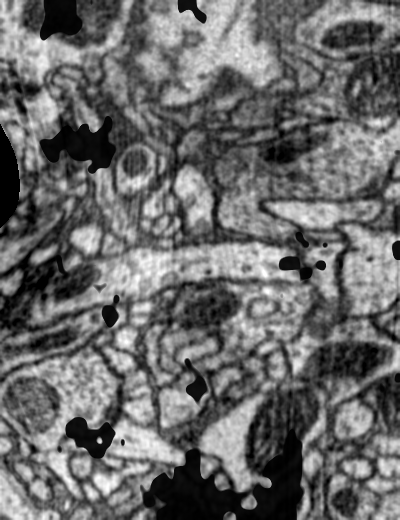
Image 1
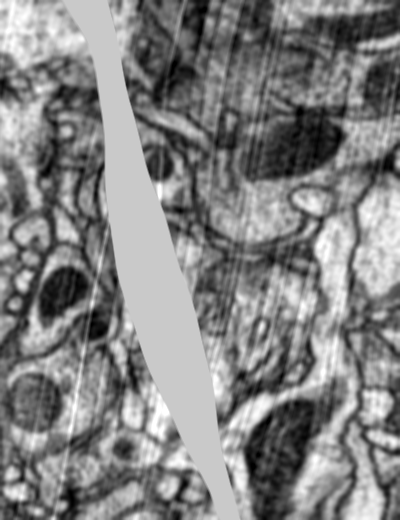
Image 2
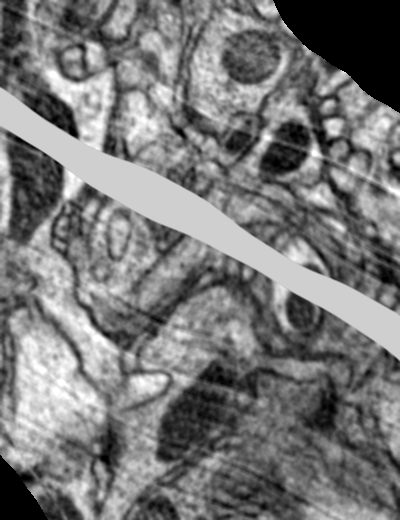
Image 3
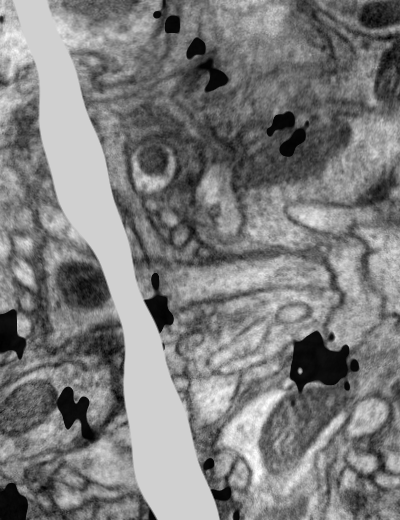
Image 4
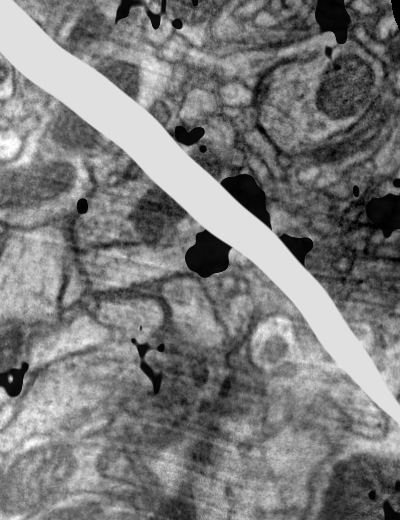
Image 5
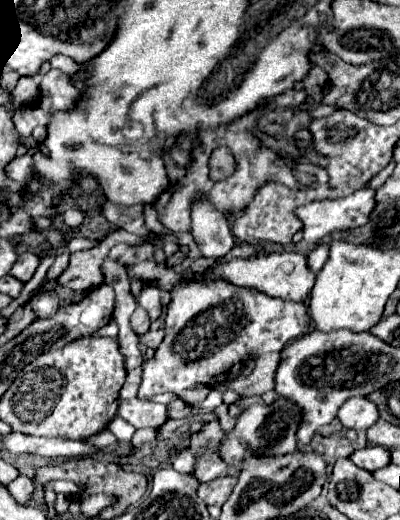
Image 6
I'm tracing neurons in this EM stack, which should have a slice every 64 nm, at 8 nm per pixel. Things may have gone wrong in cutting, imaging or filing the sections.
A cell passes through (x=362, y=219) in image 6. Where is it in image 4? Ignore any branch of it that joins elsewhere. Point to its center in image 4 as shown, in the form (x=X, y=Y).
(x=328, y=219)

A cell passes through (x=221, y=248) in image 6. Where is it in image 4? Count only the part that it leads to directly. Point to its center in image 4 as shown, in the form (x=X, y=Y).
(x=215, y=190)

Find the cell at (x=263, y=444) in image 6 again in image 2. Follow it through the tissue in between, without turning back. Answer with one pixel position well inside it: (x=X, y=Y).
(x=276, y=443)

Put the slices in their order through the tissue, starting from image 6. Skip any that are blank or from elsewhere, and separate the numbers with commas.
6, 5, 1, 4, 3, 2

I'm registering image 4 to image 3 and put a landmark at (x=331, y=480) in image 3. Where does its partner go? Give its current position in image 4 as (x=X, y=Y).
(x=237, y=0)

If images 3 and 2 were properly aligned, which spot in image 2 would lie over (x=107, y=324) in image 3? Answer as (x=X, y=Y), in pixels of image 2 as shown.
(x=308, y=267)

